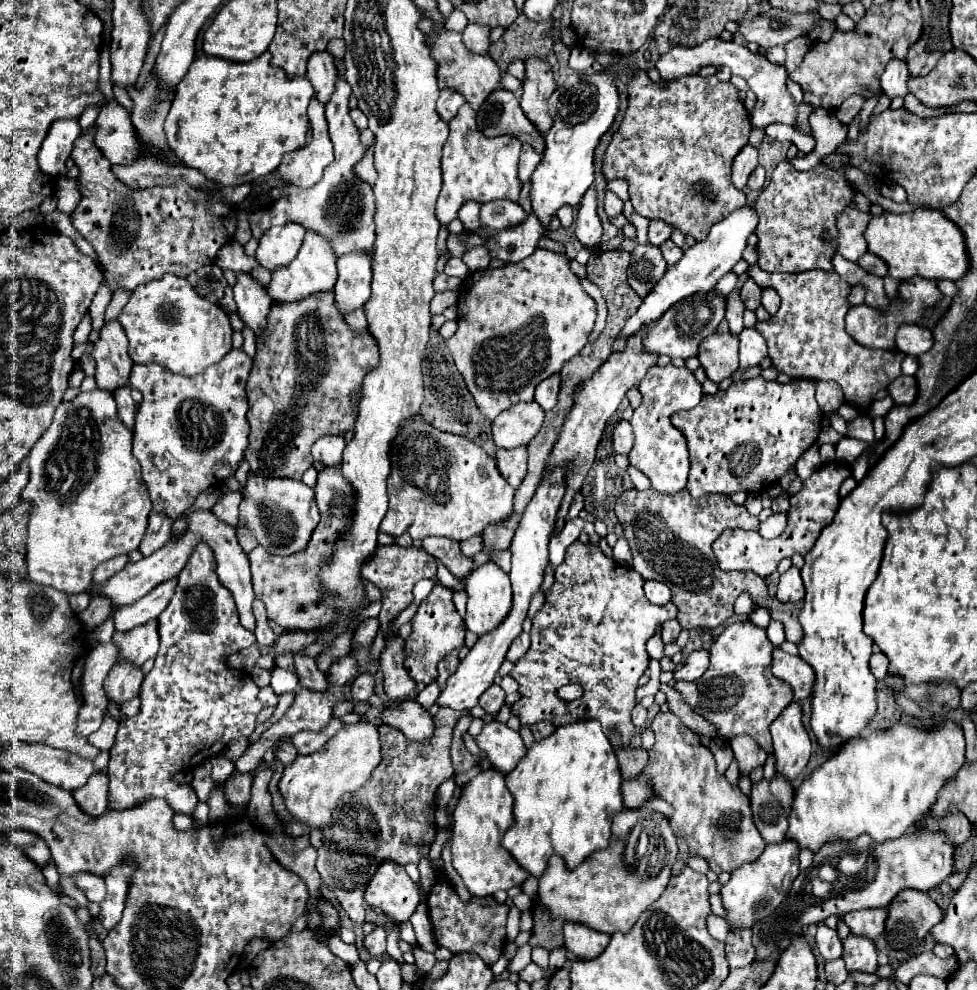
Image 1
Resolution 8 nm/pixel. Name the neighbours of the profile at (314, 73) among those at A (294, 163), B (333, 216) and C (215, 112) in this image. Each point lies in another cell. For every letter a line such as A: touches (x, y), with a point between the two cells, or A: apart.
A: touches (318, 100)
B: touches (333, 91)
C: touches (311, 85)

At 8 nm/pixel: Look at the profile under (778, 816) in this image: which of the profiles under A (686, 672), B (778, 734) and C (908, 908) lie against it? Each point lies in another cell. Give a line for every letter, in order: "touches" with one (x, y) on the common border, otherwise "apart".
A: apart
B: touches (785, 778)
C: apart

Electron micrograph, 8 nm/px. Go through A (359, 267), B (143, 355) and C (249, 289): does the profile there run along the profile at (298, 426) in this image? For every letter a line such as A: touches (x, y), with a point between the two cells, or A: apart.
A: touches (335, 304)
B: apart
C: touches (266, 322)

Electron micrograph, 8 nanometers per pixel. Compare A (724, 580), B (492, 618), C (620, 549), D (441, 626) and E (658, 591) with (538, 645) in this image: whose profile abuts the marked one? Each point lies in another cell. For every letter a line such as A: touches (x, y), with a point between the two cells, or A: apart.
A: touches (638, 572)
B: apart
C: touches (621, 563)
D: apart
E: touches (649, 600)

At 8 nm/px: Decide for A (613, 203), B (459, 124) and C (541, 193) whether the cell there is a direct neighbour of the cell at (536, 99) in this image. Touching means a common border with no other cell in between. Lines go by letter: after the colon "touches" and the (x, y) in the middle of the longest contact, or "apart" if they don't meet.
A: apart
B: apart
C: touches (549, 111)

